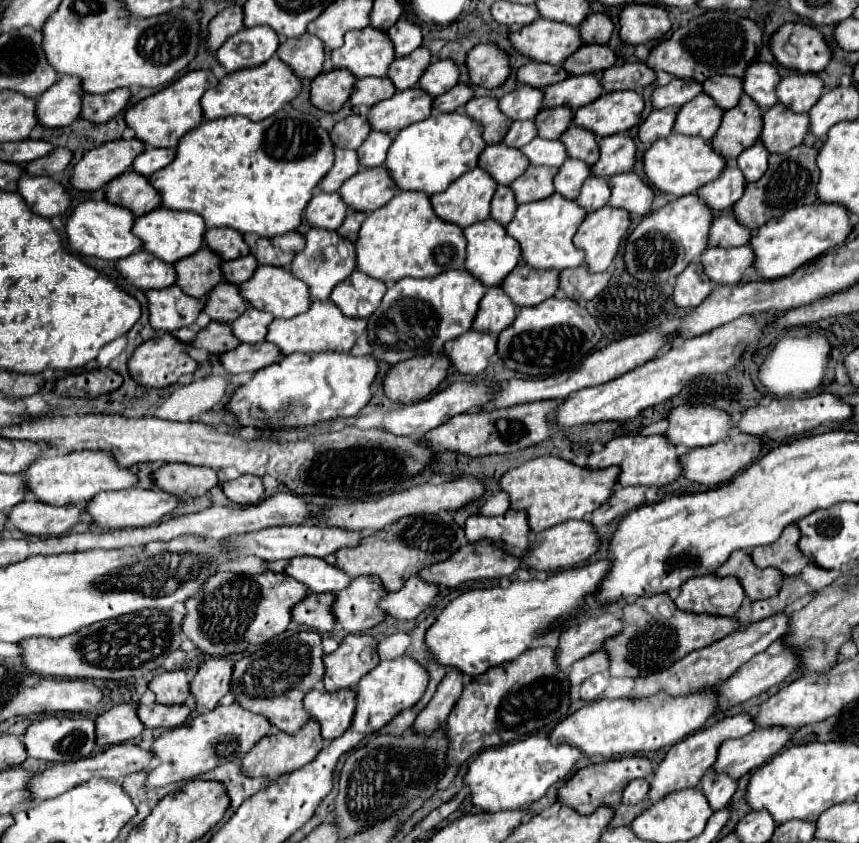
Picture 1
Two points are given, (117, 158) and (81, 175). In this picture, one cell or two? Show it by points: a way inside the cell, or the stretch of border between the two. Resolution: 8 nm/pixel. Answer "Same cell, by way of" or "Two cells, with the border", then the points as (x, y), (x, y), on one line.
Same cell, by way of (97, 179)

